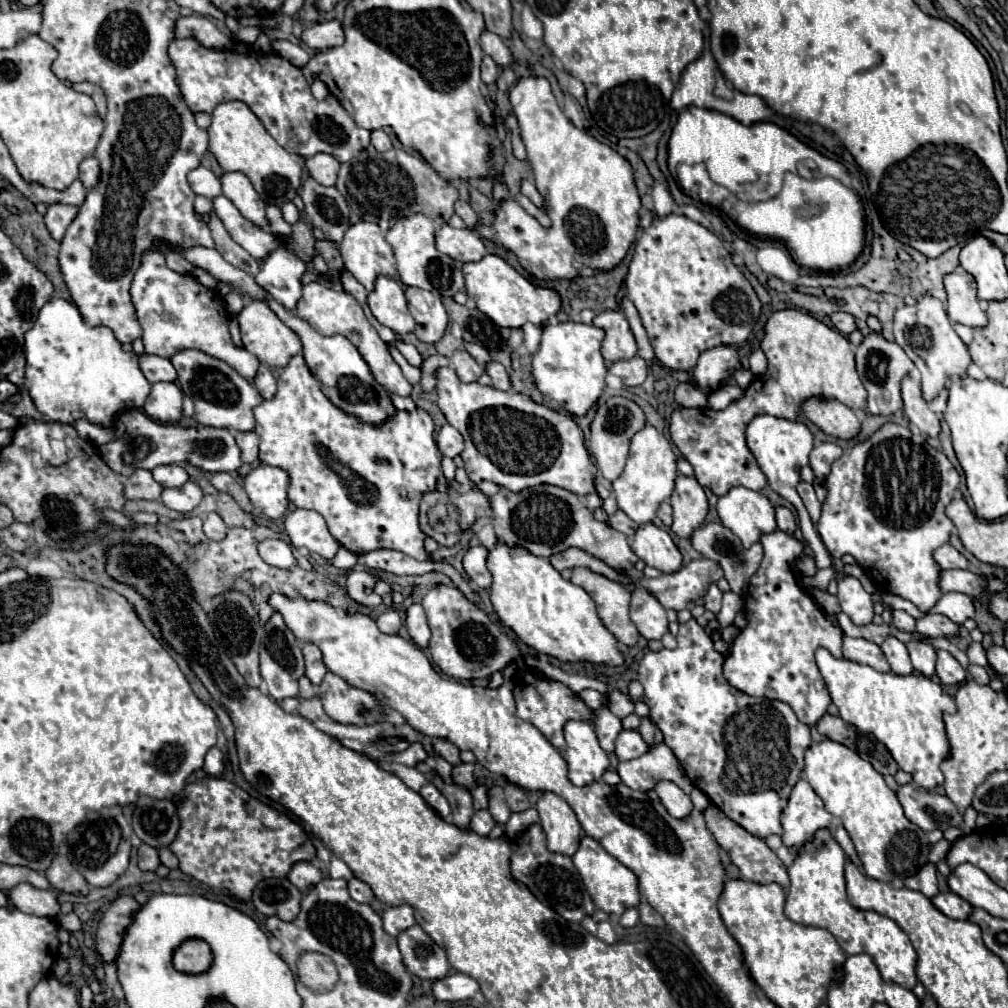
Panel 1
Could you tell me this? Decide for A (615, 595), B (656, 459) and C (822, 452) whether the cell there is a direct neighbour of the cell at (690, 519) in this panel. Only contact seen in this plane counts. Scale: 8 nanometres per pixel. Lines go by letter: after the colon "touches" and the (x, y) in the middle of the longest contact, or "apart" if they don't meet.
A: apart
B: touches (673, 487)
C: apart

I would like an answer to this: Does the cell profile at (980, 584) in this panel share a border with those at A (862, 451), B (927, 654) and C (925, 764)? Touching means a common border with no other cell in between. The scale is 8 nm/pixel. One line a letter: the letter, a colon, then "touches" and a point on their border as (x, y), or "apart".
A: touches (938, 583)
B: apart
C: apart

